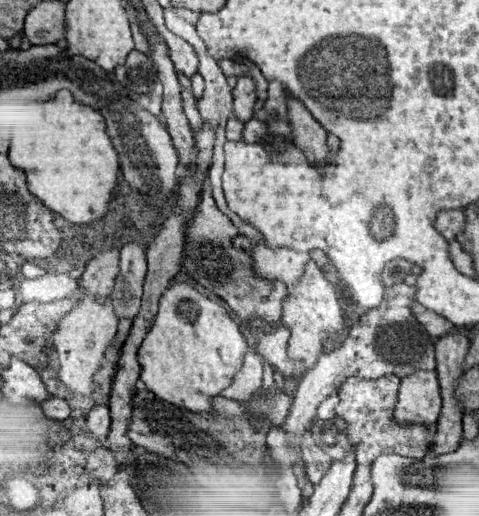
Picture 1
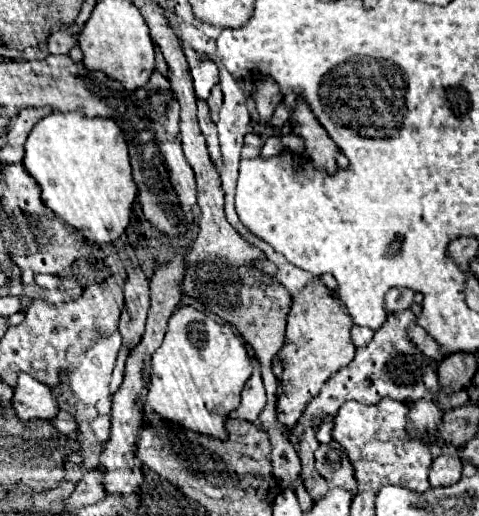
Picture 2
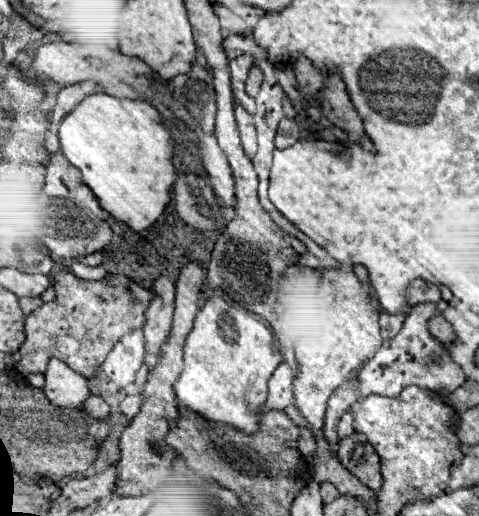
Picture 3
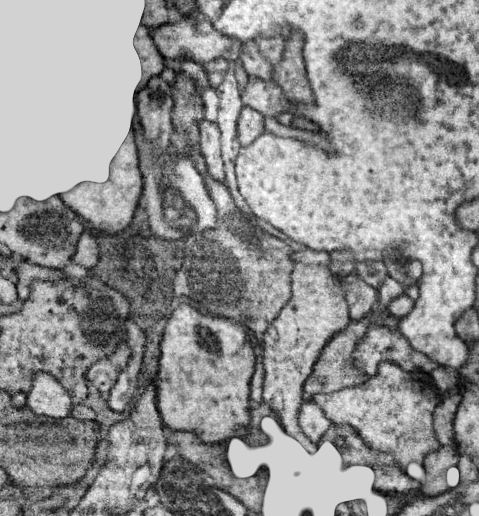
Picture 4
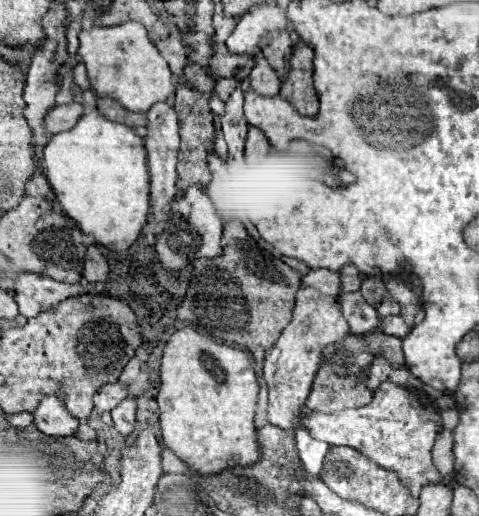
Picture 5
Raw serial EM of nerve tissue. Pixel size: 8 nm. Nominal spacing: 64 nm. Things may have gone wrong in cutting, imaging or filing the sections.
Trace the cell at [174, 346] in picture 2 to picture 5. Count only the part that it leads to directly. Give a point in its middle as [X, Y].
[209, 395]

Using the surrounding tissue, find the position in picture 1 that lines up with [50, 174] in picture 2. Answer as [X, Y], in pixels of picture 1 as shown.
[37, 165]

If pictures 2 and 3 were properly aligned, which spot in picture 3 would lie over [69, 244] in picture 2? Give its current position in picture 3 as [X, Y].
[100, 226]

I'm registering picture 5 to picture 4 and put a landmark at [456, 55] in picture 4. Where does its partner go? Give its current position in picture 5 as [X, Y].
[463, 80]

